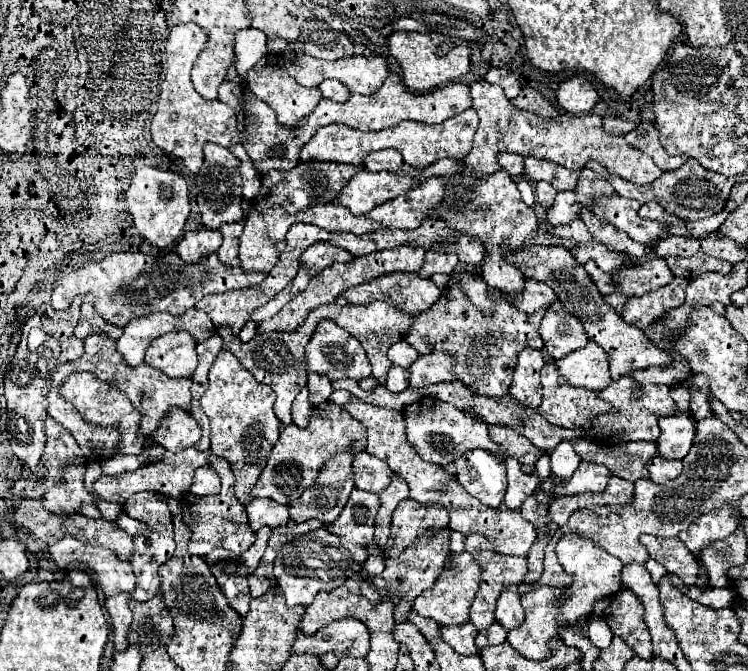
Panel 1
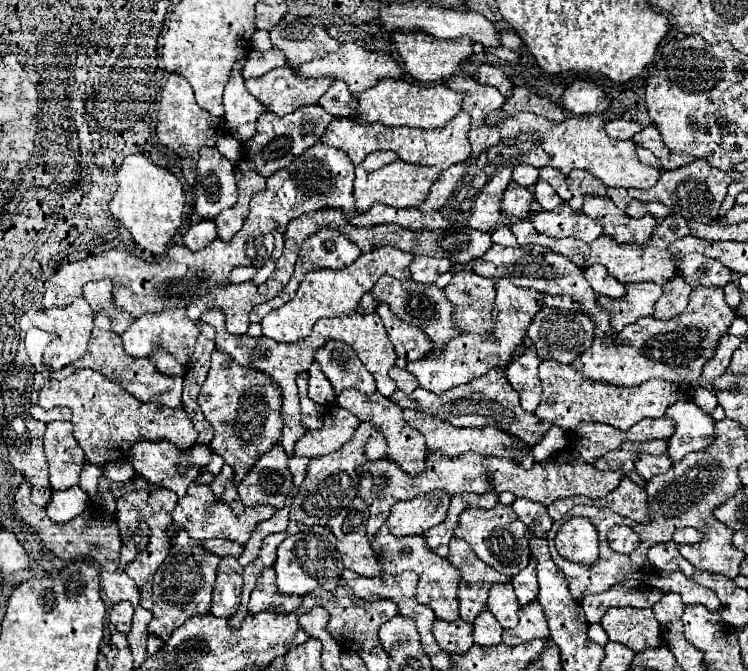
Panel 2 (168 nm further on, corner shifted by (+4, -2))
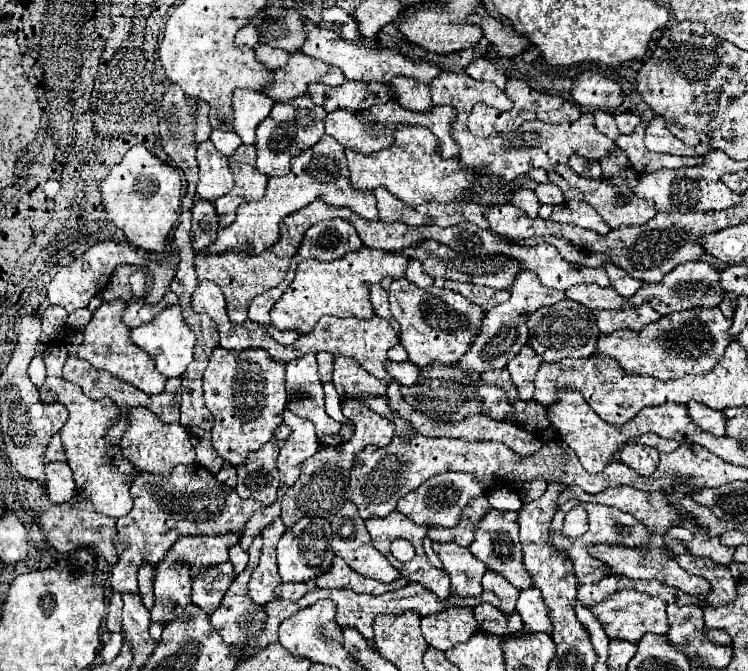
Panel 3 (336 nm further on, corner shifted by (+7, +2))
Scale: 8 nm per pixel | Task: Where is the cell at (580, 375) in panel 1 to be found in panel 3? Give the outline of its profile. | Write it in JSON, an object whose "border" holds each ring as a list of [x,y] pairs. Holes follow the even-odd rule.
{"border":[[[688,309],[662,317],[656,323],[650,323],[640,333],[620,329],[610,337],[600,337],[596,355],[614,357],[622,369],[634,375],[650,375],[660,381],[680,379],[684,373],[704,375],[724,357],[726,347],[732,343],[728,333],[732,319],[726,319],[722,311],[716,309]]]}

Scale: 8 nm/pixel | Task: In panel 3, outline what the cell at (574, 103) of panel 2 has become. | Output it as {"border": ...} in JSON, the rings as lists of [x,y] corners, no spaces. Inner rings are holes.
{"border":[[[584,71],[574,81],[572,101],[582,107],[598,107],[610,111],[622,103],[622,89],[616,81],[604,77],[598,71]]]}

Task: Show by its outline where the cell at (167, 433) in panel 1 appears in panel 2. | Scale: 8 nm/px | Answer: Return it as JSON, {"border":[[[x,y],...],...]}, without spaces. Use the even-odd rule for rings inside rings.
{"border":[[[77,369],[61,381],[49,379],[39,391],[39,405],[43,409],[65,405],[73,411],[71,423],[75,427],[75,439],[89,463],[121,461],[133,443],[147,439],[167,439],[183,451],[197,443],[197,431],[183,409],[171,409],[159,403],[139,403],[119,383],[113,383],[91,369]]]}

